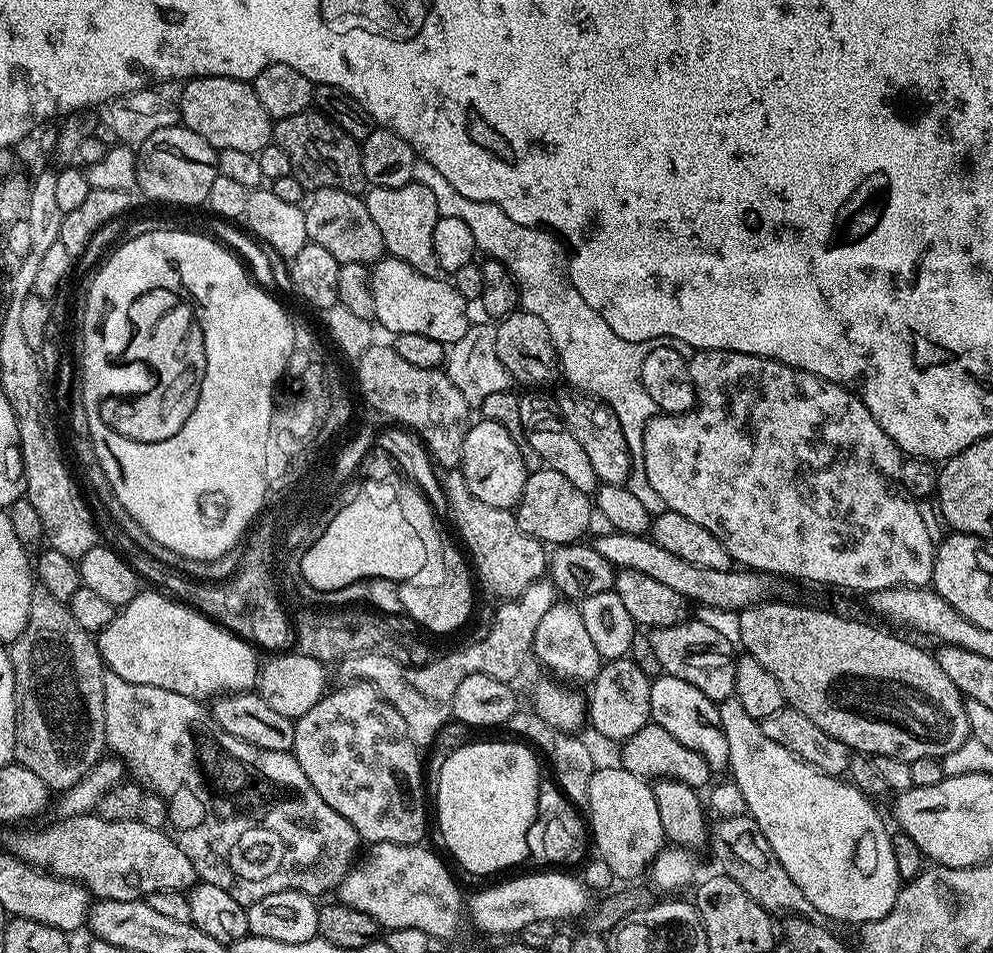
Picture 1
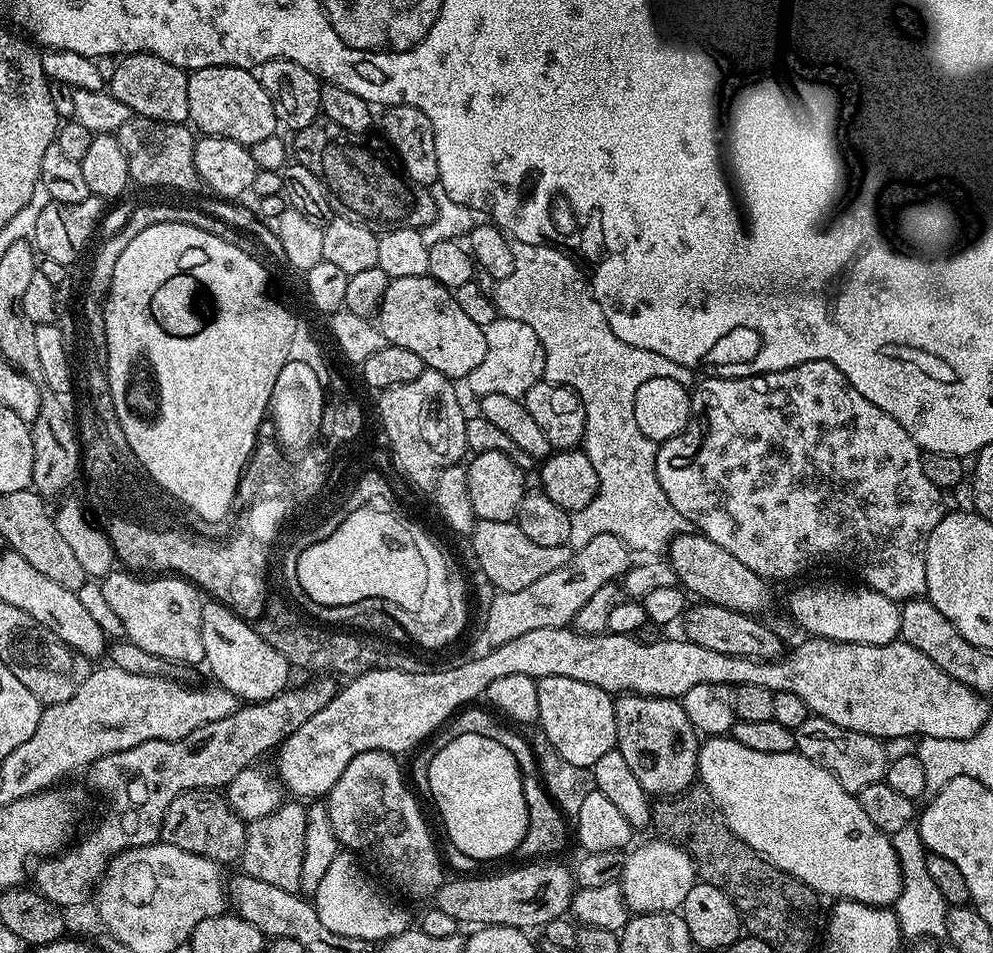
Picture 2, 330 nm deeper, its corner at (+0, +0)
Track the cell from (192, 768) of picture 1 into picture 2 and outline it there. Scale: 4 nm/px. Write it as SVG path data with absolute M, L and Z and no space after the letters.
M284 802L269 816L253 820L247 825L248 837L244 840L242 865L244 864L243 871L247 875L262 882L270 882L270 886L278 886L278 890L300 892L308 813L305 805L300 805L303 803L292 803L296 804Z

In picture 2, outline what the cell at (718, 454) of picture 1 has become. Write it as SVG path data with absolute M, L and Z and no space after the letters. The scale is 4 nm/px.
M811 360L802 362L793 368L778 370L777 372L762 372L758 376L735 376L729 380L715 374L709 375L709 380L704 380L694 392L695 415L708 415L708 433L700 428L688 426L677 436L661 443L656 450L656 477L666 494L670 498L670 506L678 510L678 514L685 516L691 522L693 529L699 535L710 538L710 542L718 542L722 550L734 554L738 562L750 566L754 574L764 577L769 582L775 580L792 580L795 576L803 574L807 568L815 564L837 564L840 568L849 568L861 576L867 587L873 588L878 594L886 594L886 598L897 602L914 600L923 597L926 593L926 546L934 526L946 514L941 489L929 482L926 474L922 474L920 461L921 448L917 446L870 398L862 398L858 390L834 366L825 360Z

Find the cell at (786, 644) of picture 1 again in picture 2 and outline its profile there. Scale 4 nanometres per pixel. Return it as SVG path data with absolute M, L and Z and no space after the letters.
M695 531L675 536L666 549L666 559L674 566L679 583L703 603L726 606L730 610L749 614L760 614L760 611L768 604L769 581L754 574L750 566L738 562L734 554L722 550L718 542L710 542L710 538L701 536Z

